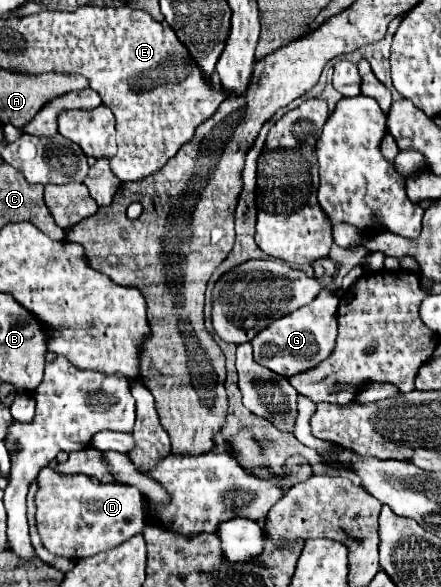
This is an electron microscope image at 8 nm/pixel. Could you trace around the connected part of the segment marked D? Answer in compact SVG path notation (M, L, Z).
M43 468L37 476L37 494L35 494L35 528L37 534L41 536L43 546L65 558L85 558L85 556L95 556L99 552L111 550L131 536L139 534L145 526L145 508L143 508L143 496L137 488L125 486L125 484L97 484L97 480L89 480L89 476L61 476L59 472L53 472L51 468Z

